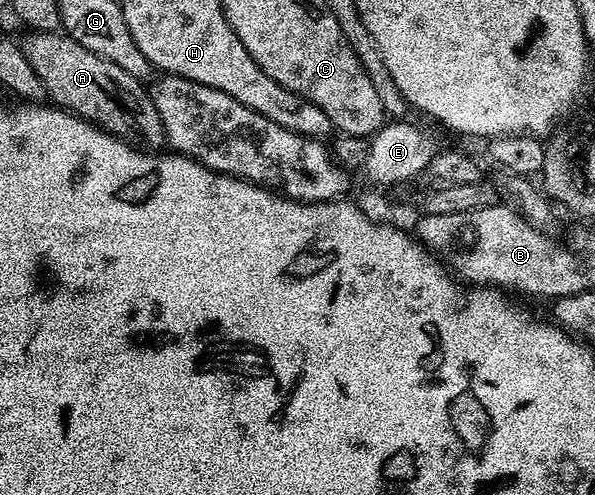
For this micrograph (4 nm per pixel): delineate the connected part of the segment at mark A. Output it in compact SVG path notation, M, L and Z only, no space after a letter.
M44 30L27 35L20 42L24 56L40 76L47 95L55 103L61 104L71 114L87 118L101 130L125 138L131 144L158 148L161 147L158 145L167 141L160 112L156 112L156 104L152 104L147 87L139 79L124 72L120 64L112 64L112 60L96 56L96 52L84 48L84 44L65 32Z

